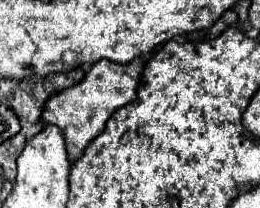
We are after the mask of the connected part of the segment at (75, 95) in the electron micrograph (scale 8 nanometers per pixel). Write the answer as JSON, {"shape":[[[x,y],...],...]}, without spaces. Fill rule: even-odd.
{"shape":[[[140,57],[128,65],[122,65],[122,63],[102,59],[92,65],[88,75],[78,85],[68,87],[48,99],[44,113],[42,113],[42,123],[52,123],[62,129],[62,133],[66,137],[66,149],[68,149],[70,159],[78,159],[82,155],[86,145],[104,131],[108,117],[112,117],[112,113],[116,109],[120,109],[136,99],[136,91],[138,91],[146,61],[148,59]]]}

